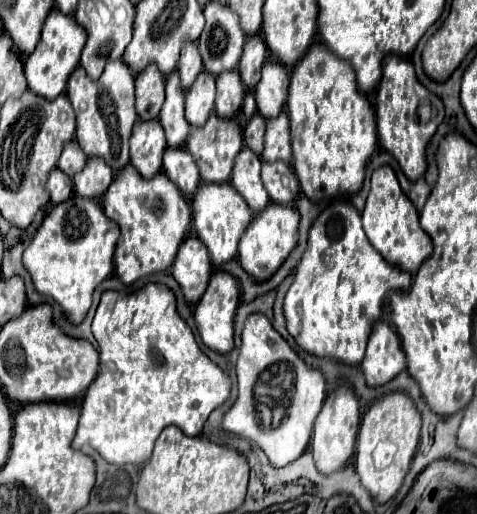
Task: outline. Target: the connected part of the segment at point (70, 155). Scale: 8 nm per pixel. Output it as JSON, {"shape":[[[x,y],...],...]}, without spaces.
{"shape":[[[73,140],[73,142],[65,142],[63,146],[63,152],[61,152],[61,158],[59,158],[59,170],[63,170],[67,176],[73,176],[77,174],[79,170],[83,170],[87,162],[87,154],[81,150],[79,142]]]}

